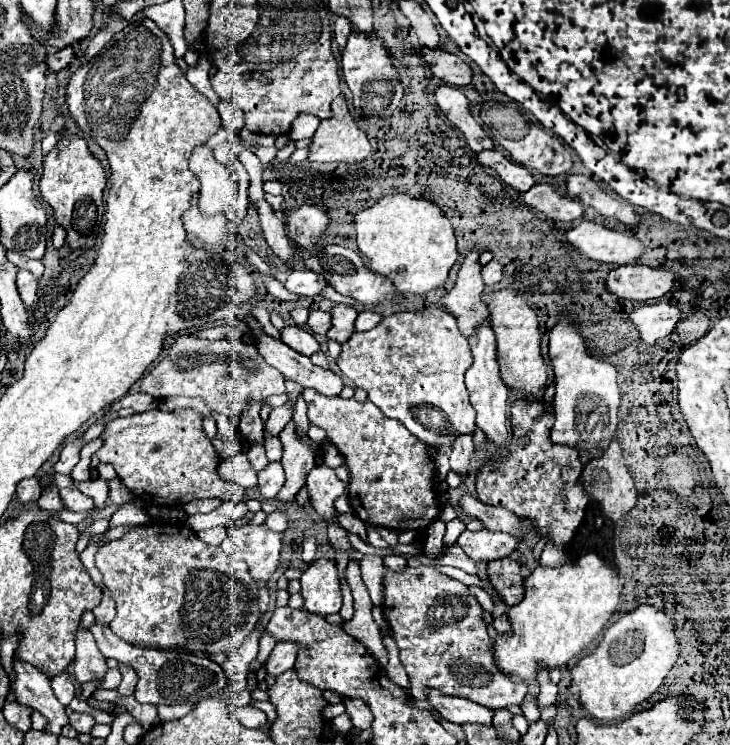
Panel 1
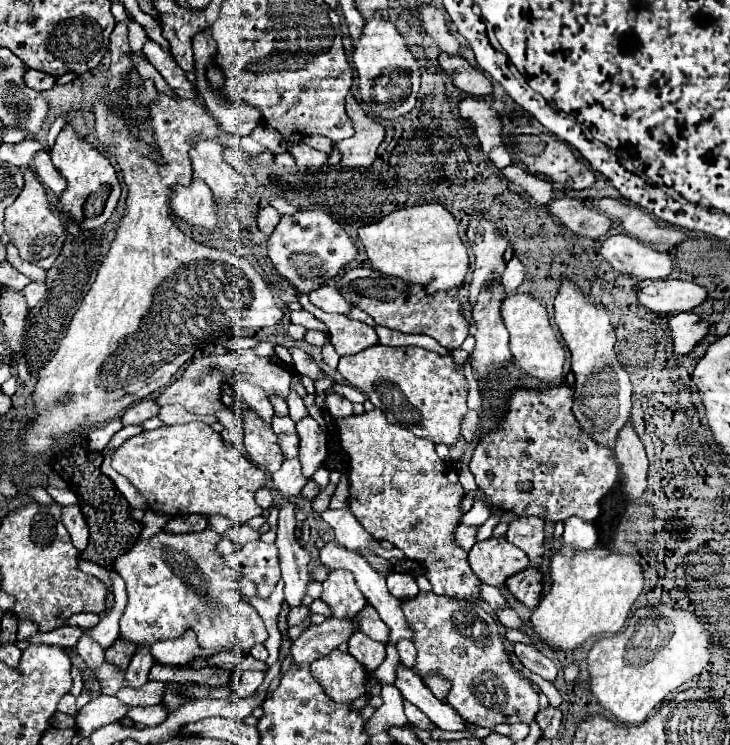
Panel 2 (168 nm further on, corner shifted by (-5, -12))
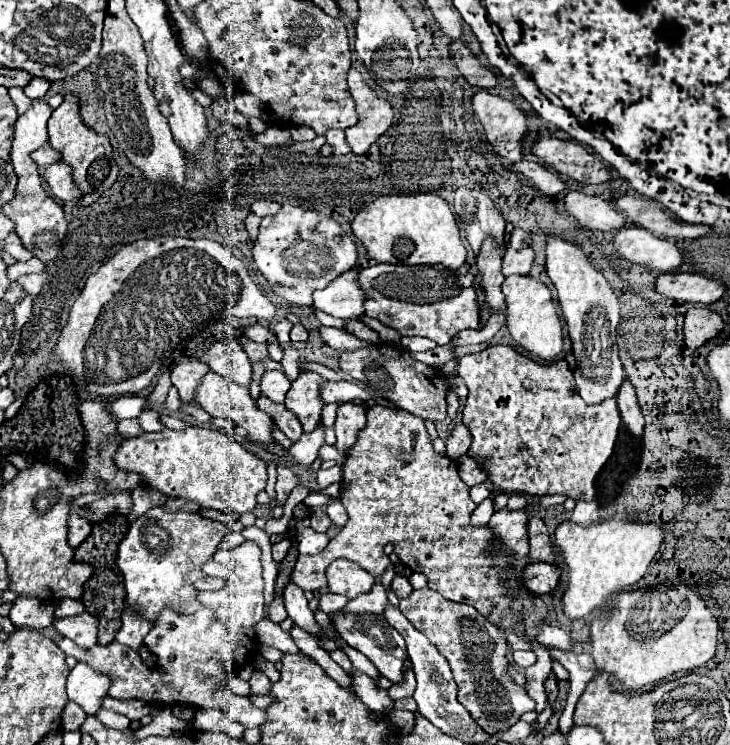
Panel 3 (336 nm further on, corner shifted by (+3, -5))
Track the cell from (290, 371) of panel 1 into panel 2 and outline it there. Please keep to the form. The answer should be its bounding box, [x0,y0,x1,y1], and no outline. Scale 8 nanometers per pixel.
[324,392,352,418]

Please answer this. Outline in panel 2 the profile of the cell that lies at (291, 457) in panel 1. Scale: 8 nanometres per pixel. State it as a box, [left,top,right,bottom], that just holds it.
[296,416,326,478]

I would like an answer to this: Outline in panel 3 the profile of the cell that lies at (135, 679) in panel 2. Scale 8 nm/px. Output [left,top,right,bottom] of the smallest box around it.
[116,607,152,651]

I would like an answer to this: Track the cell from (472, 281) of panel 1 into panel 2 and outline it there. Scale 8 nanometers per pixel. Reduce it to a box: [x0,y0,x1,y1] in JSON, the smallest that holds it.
[468,214,508,304]

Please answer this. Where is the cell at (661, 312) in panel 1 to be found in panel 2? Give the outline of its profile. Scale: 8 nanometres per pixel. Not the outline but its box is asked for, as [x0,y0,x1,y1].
[668,312,708,354]

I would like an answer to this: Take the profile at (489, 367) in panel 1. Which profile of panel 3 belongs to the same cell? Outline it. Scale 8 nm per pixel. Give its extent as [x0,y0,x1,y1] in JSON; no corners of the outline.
[476,237,506,311]

